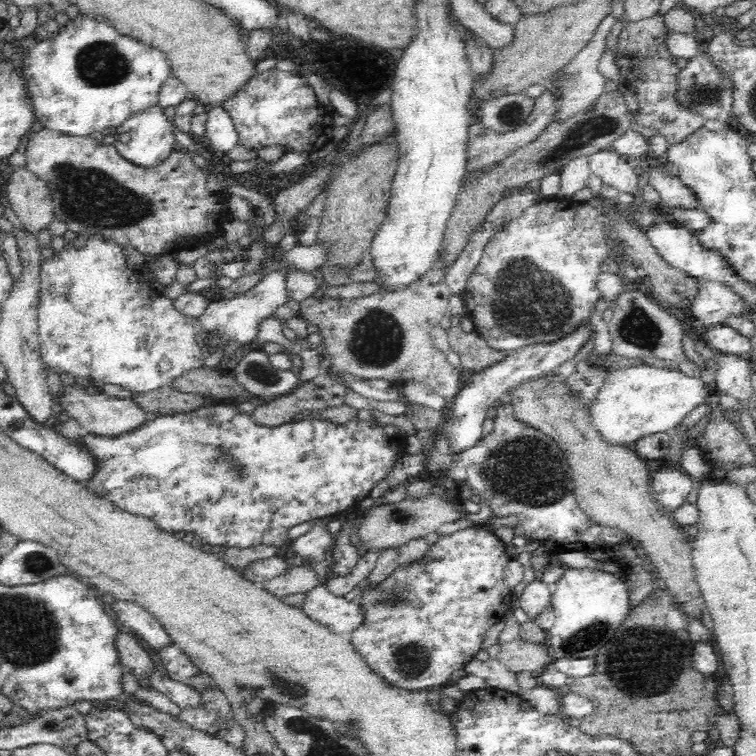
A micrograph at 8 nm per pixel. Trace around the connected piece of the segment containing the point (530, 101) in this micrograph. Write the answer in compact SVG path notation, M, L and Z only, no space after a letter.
M502 94L496 98L486 98L478 104L480 122L498 134L514 132L522 122L530 116L534 106L534 98L522 94Z

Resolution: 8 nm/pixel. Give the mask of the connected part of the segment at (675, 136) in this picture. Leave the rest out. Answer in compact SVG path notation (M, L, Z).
M658 14L644 22L630 24L628 28L622 30L620 52L616 54L616 58L618 58L620 72L634 86L638 102L640 102L634 114L636 126L644 130L656 128L670 142L670 146L680 146L682 142L688 142L688 138L704 130L704 120L698 114L692 114L690 110L678 106L678 102L674 100L676 76L680 70L678 66L672 64L672 54L664 46L666 34L668 34L668 28L664 26L664 18Z

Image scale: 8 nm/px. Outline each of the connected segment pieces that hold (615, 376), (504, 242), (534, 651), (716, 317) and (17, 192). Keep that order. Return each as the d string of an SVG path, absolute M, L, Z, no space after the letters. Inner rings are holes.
M640 364L622 370L610 370L604 386L590 402L594 418L592 422L606 442L632 446L640 438L666 434L668 430L674 432L674 428L680 426L694 408L698 408L702 402L706 402L708 396L714 394L714 386L716 384L706 384L698 376L688 376L668 366L656 368Z
M544 200L532 204L522 216L504 222L488 240L476 272L470 276L466 292L460 294L466 302L470 318L476 322L478 334L496 350L518 352L526 346L554 344L578 334L590 324L596 304L600 302L598 278L604 272L602 264L620 252L606 240L606 230L598 224L602 218L584 202L554 202Z
M516 638L512 642L502 644L502 652L498 654L498 660L510 670L510 672L532 672L538 676L550 662L552 656L546 648L546 642L532 642Z
M698 280L698 296L690 310L696 320L718 326L724 316L744 316L748 302L736 294L728 282Z
M16 168L16 172L8 178L6 192L12 210L20 218L22 226L30 234L40 234L50 230L50 224L56 220L52 192L44 180L38 180L24 168Z

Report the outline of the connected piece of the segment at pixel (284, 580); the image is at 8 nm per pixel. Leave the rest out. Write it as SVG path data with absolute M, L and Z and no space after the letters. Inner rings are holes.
M296 564L286 574L280 574L276 578L260 582L260 586L268 594L272 594L274 598L282 600L284 596L292 596L292 594L298 594L298 592L308 592L310 594L320 584L318 584L318 576L308 566Z

